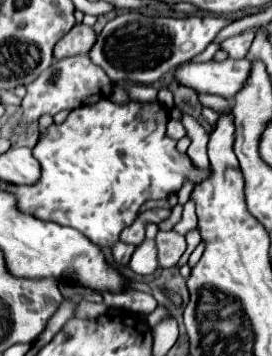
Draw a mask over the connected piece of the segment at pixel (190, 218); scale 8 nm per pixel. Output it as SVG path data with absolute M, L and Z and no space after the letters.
M187 201L185 205L183 205L183 217L181 217L181 221L173 227L173 231L175 233L179 233L179 235L187 235L191 229L195 229L197 227L197 215L195 215L195 205L193 205L193 201Z

